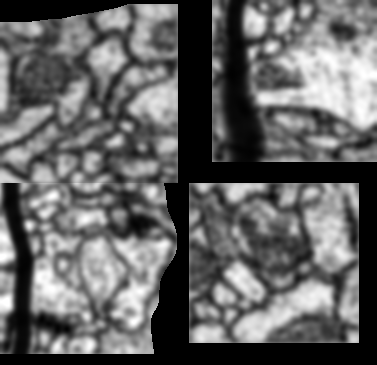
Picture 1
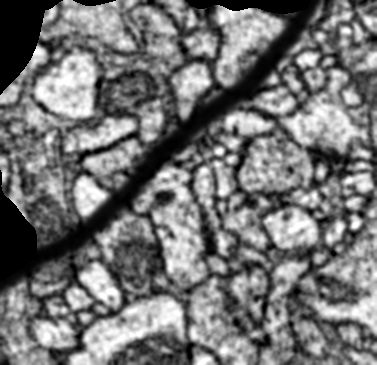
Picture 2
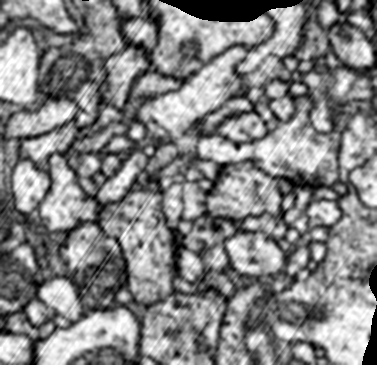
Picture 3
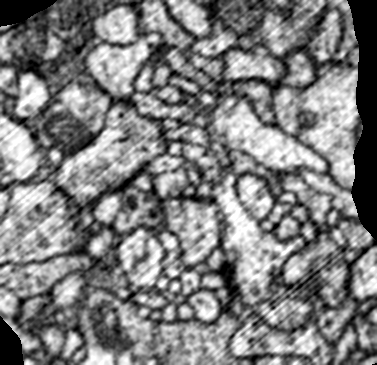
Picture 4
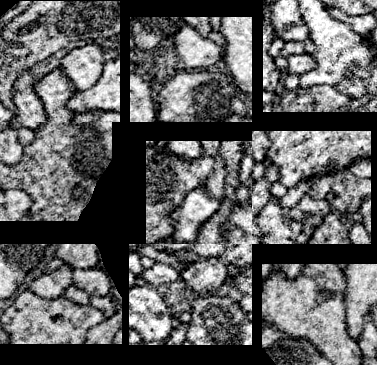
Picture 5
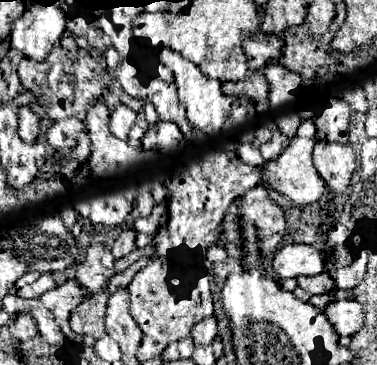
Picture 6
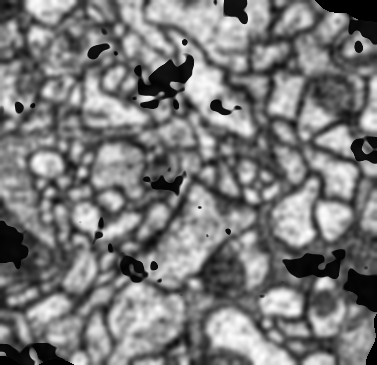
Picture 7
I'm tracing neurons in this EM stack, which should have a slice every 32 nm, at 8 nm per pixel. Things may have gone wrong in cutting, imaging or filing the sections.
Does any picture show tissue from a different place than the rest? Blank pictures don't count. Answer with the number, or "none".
none

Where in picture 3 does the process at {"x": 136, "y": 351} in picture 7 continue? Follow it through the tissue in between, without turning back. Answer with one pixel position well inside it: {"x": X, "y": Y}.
{"x": 181, "y": 333}

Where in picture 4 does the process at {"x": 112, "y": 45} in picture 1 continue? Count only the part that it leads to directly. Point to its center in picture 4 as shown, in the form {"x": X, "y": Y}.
{"x": 258, "y": 64}

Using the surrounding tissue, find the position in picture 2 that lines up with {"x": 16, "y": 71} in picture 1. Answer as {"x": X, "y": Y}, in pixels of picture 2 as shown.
{"x": 107, "y": 80}

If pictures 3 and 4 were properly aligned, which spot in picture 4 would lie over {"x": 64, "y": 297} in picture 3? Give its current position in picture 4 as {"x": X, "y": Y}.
{"x": 31, "y": 99}

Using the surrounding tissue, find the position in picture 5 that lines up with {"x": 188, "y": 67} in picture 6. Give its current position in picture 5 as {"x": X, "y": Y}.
{"x": 349, "y": 302}

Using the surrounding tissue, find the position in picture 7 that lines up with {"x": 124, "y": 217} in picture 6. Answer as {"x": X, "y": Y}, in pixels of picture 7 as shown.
{"x": 116, "y": 237}

